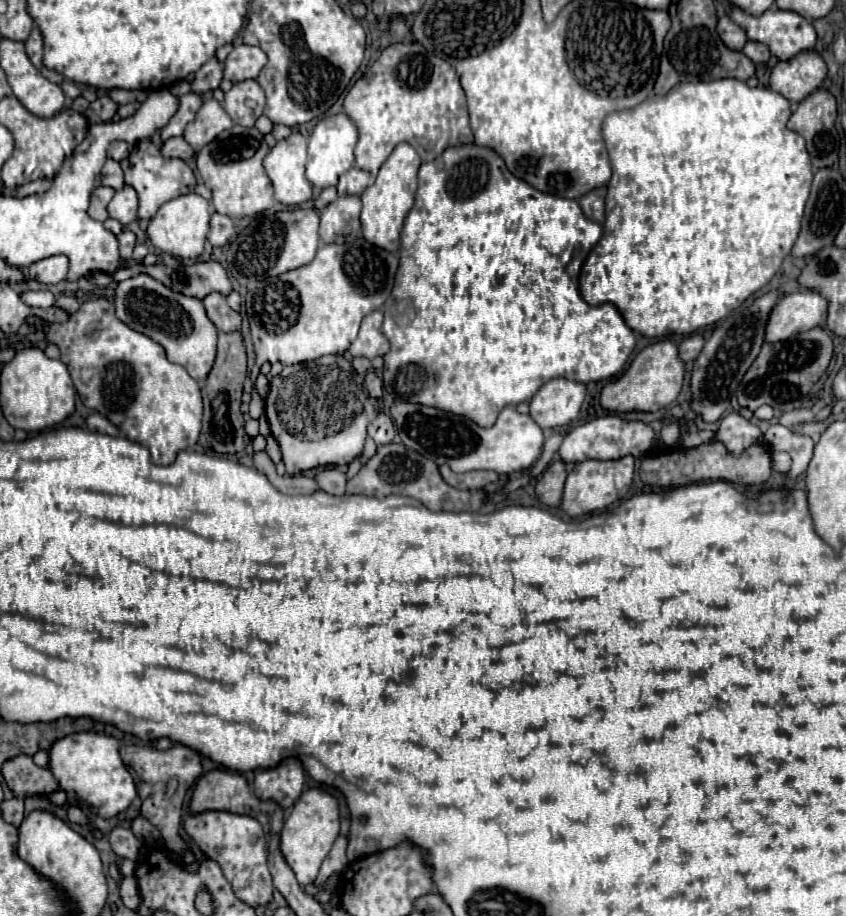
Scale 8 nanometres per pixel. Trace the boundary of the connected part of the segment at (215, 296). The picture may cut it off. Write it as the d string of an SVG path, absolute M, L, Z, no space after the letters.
M211 293L203 299L203 305L207 309L207 317L213 321L213 325L217 327L217 331L223 333L233 333L233 331L241 331L241 317L239 313L235 313L223 295L219 293Z

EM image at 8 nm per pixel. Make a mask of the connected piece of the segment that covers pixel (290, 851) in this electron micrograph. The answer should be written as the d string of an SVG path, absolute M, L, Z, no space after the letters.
M307 789L293 805L281 831L281 851L289 867L293 869L301 887L311 885L319 873L321 861L327 857L333 841L339 835L339 805L337 799L323 789Z

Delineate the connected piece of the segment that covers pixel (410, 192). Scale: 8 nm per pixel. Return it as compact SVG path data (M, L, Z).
M399 143L393 153L387 157L387 161L381 165L379 175L371 187L365 189L361 195L363 199L363 211L361 211L361 227L363 237L371 241L373 245L379 245L387 251L399 249L399 233L403 227L405 215L411 211L411 205L415 201L415 189L417 189L417 171L419 171L421 159L417 151L409 143Z

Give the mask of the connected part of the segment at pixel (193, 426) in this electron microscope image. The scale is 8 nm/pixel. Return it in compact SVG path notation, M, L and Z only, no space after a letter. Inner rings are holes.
M107 299L85 301L79 311L69 317L67 323L47 323L39 317L27 317L27 323L45 331L47 343L55 343L59 347L61 361L69 367L81 401L113 421L113 425L117 425L129 441L147 447L155 465L171 465L179 451L197 443L203 417L199 383L185 371L185 367L171 363L159 343L121 323L115 317L113 303L109 303Z

